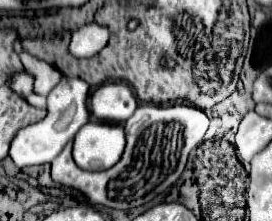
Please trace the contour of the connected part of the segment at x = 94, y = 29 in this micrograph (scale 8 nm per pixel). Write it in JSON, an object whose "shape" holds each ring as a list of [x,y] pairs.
{"shape":[[[90,22],[86,26],[80,26],[72,34],[70,42],[70,54],[76,58],[92,58],[96,56],[106,44],[110,42],[110,30],[102,24]]]}

